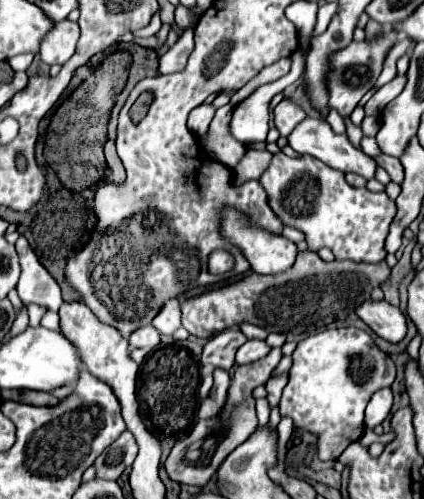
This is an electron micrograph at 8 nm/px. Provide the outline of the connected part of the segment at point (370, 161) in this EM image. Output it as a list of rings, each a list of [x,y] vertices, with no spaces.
[[[311,117],[303,119],[303,123],[299,123],[299,125],[291,131],[291,135],[287,137],[287,141],[289,141],[289,145],[291,145],[297,153],[309,153],[309,155],[321,159],[323,163],[327,163],[329,167],[339,169],[339,171],[343,171],[343,173],[353,171],[353,173],[357,173],[357,175],[361,175],[361,177],[365,177],[365,179],[371,179],[371,177],[375,175],[375,167],[377,167],[375,159],[369,157],[369,155],[365,155],[363,151],[355,149],[355,147],[349,143],[347,135],[337,135],[337,133],[333,133],[333,129],[331,129],[331,125],[329,125],[327,121],[311,119]]]

